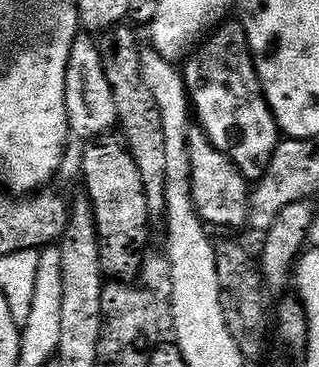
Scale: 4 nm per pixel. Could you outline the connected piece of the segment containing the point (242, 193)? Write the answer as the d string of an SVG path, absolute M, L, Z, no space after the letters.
M196 133L188 140L192 162L192 200L205 224L216 227L248 227L250 223L250 180L209 141L207 135Z

